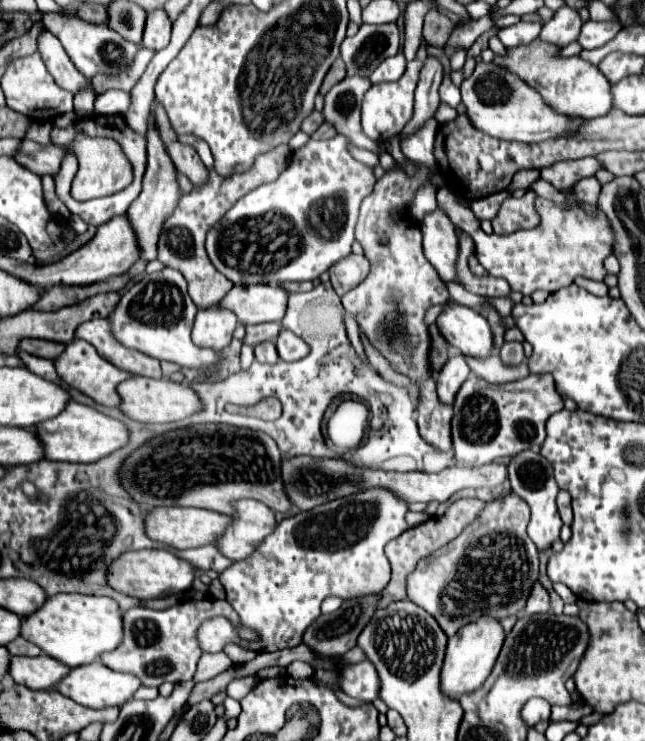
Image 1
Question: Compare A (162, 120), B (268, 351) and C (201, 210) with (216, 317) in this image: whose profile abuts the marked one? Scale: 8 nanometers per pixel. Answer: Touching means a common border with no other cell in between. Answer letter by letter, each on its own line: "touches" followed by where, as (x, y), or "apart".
A: apart
B: apart
C: touches (208, 307)

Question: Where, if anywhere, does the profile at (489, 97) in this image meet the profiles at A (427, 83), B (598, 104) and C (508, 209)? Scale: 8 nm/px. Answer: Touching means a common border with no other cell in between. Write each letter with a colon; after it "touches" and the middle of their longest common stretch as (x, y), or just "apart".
A: apart
B: touches (536, 91)
C: apart

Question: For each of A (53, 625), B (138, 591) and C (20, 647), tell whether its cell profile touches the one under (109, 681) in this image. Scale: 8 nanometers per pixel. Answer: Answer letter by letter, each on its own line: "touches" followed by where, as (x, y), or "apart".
A: touches (83, 664)
B: apart
C: apart

